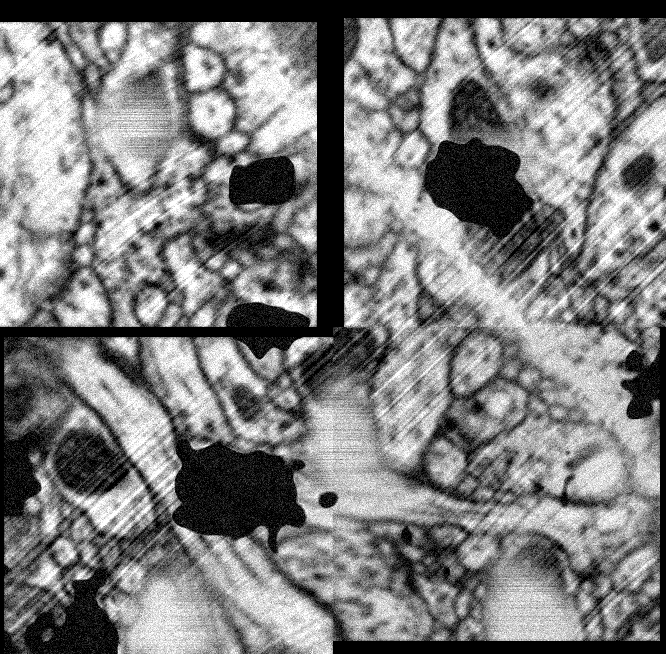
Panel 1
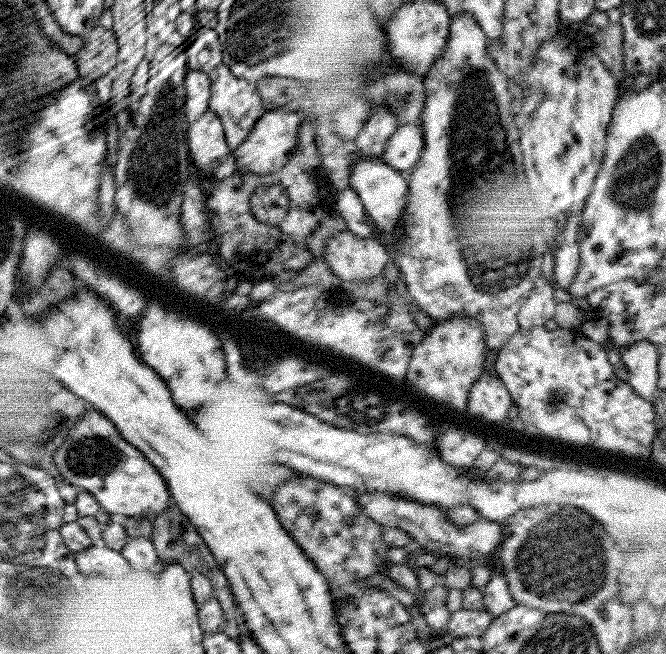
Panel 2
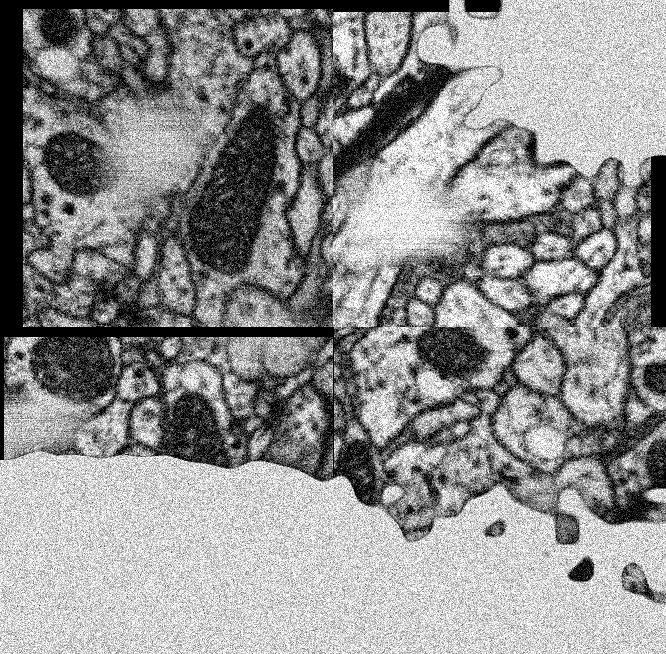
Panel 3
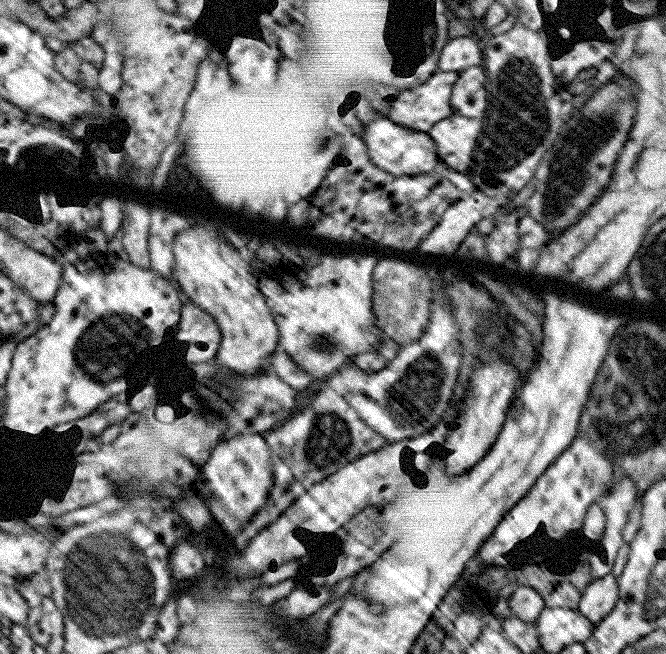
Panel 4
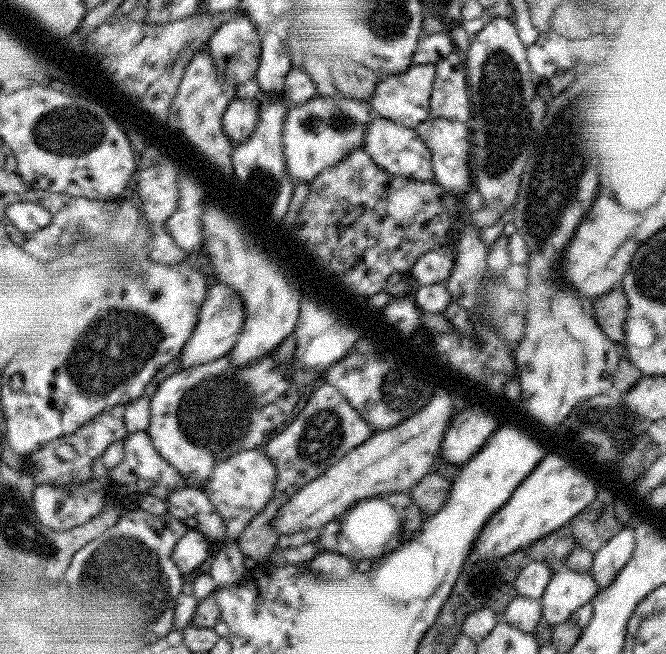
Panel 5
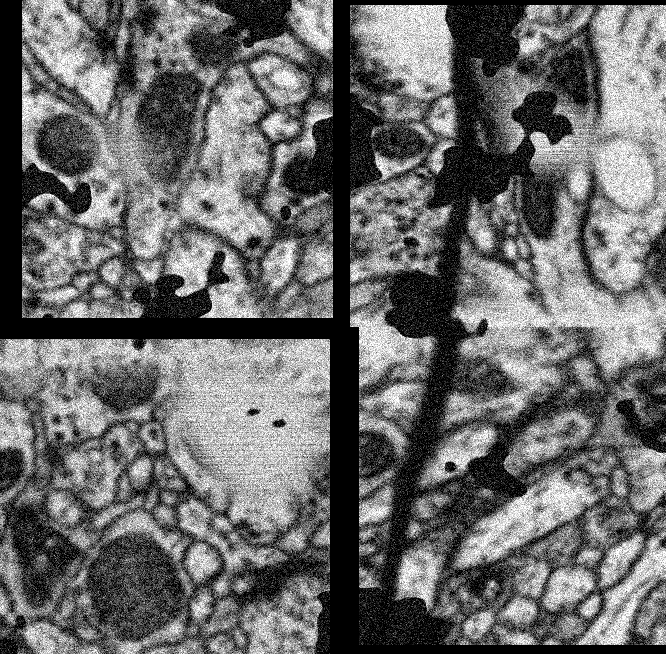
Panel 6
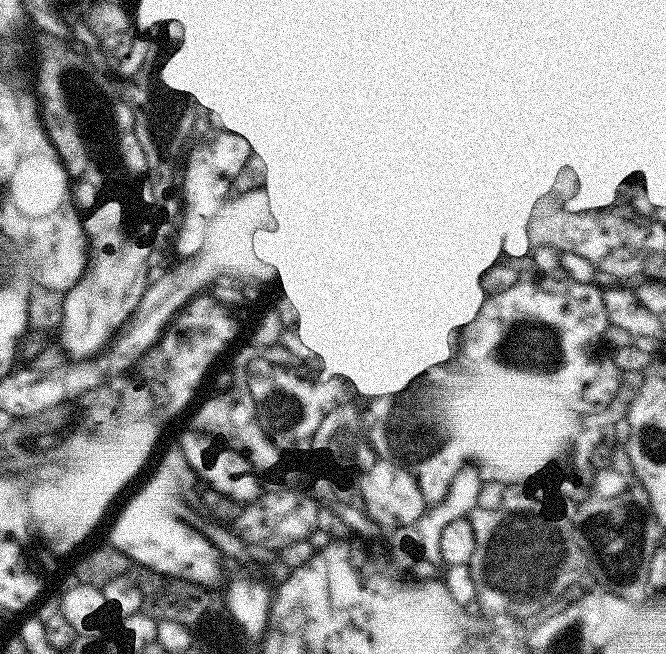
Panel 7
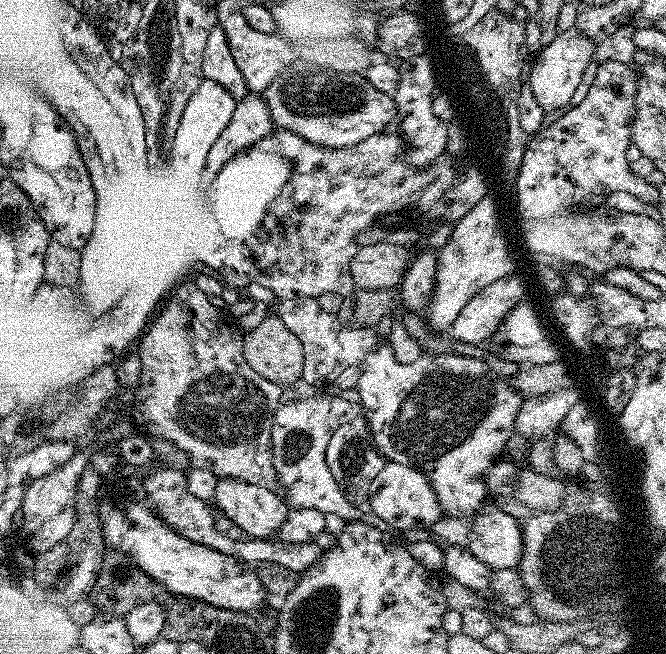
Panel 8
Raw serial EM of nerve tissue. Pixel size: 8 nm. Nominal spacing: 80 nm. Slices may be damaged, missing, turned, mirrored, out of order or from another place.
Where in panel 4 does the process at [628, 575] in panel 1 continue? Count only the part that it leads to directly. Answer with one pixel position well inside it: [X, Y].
[9, 602]

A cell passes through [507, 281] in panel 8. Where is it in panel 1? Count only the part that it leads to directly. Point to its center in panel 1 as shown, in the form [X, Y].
[477, 359]

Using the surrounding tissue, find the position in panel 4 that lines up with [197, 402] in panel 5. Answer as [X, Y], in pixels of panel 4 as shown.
[205, 386]

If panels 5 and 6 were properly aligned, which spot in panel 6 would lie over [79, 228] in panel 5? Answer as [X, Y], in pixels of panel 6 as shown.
[76, 259]

